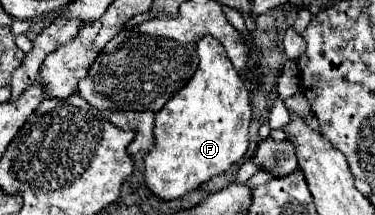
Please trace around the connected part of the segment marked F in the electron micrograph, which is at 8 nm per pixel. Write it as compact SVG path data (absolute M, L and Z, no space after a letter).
M203 37L197 43L199 67L193 79L169 103L155 113L153 153L145 155L143 181L159 199L181 199L201 183L225 173L247 151L247 129L251 123L249 91L233 69L219 41Z

